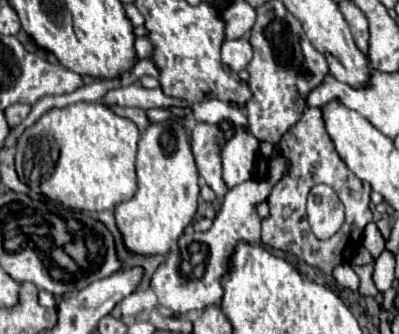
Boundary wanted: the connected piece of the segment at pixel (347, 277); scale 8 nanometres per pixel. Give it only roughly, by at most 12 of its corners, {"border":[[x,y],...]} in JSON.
{"border":[[349,264],[333,270],[333,278],[349,290],[359,288],[359,278]]}

